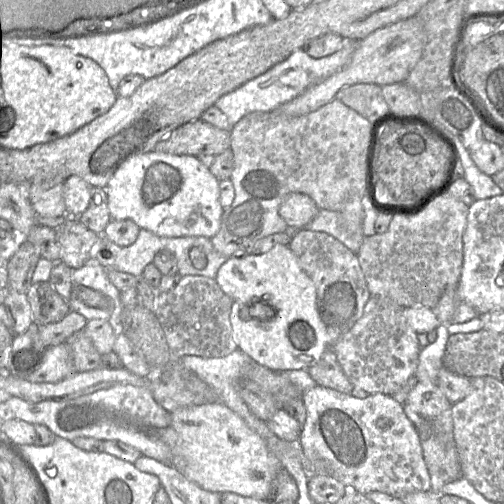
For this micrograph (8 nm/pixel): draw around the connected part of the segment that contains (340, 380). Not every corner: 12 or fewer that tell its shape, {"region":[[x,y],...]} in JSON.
{"region":[[332,348],[308,368],[317,385],[353,388]]}

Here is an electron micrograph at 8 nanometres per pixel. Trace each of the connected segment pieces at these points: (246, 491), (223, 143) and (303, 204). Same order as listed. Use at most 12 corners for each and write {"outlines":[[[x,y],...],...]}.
{"outlines":[[[180,407],[162,439],[211,492],[268,498],[280,462],[234,411]],[[196,119],[174,129],[153,151],[218,155],[231,131]],[[290,193],[279,207],[289,227],[302,229],[318,214],[306,194]]]}

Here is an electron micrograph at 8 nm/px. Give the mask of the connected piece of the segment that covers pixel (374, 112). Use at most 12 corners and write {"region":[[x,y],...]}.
{"region":[[377,84],[346,86],[335,98],[371,124],[391,113]]}

